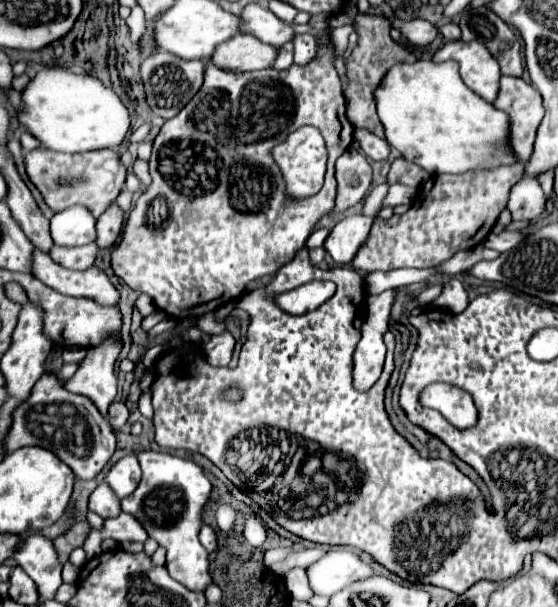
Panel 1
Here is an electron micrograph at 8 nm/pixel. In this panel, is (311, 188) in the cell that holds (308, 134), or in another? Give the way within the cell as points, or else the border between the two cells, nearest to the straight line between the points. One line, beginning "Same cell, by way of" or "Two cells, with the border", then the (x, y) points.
Same cell, by way of (308, 141), (303, 174), (309, 183)

